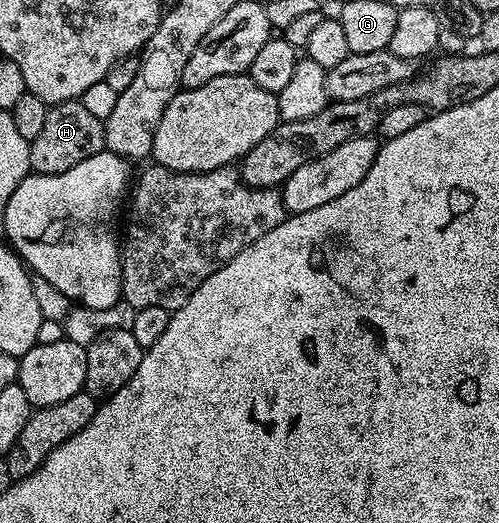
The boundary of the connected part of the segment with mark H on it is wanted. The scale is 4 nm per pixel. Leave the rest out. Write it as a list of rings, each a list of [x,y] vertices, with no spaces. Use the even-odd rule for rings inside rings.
[[[80,101],[55,103],[50,107],[42,131],[30,140],[30,170],[35,175],[68,173],[72,165],[88,161],[88,157],[100,153],[105,145],[106,124],[100,117],[88,113],[88,109]]]

